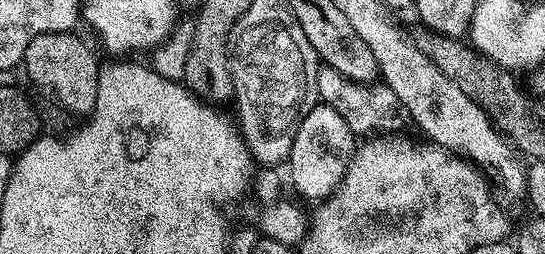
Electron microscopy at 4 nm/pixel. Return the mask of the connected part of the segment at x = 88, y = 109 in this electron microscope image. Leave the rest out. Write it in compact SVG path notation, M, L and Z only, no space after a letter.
M75 31L38 34L38 38L26 46L22 68L28 71L29 78L38 87L45 88L66 111L91 114L98 98L101 65L96 64L91 46L76 35Z

